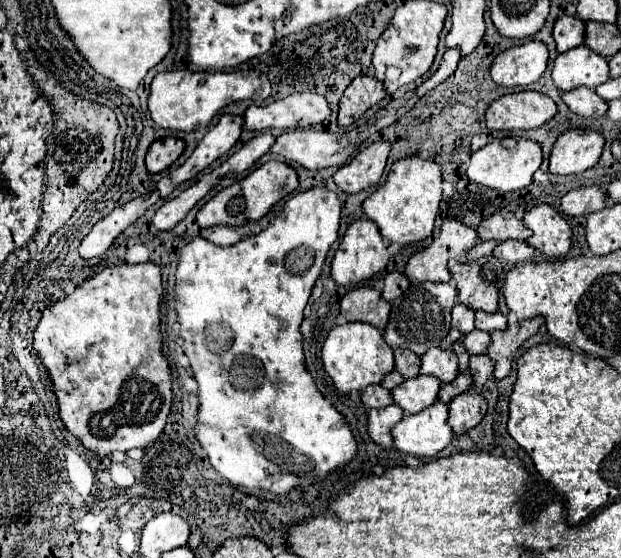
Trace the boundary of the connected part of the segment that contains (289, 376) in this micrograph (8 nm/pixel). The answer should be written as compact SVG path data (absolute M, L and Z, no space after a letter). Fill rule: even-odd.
M310 188L304 192L294 194L284 210L276 216L276 220L262 230L256 236L248 236L246 240L240 240L234 246L216 246L200 236L192 238L180 254L178 260L178 270L176 270L176 288L174 288L174 304L176 304L176 314L178 314L178 324L180 324L180 338L182 338L182 348L184 354L190 360L190 368L194 372L194 380L198 384L198 400L200 400L200 408L198 408L198 426L194 426L194 434L200 442L200 446L204 448L210 464L214 466L214 470L224 476L226 480L230 480L234 486L242 486L242 488L264 488L270 492L288 492L296 486L308 486L312 482L322 480L328 472L332 472L334 468L340 468L344 464L348 464L354 454L356 454L356 440L350 432L350 426L346 424L344 416L316 390L316 384L310 376L310 372L304 366L304 352L302 352L302 334L300 334L300 322L304 320L304 308L308 304L310 292L314 282L318 280L320 272L322 272L322 264L326 260L326 254L330 250L330 246L338 240L338 222L340 222L340 200L336 196L336 192L326 190L326 188Z

